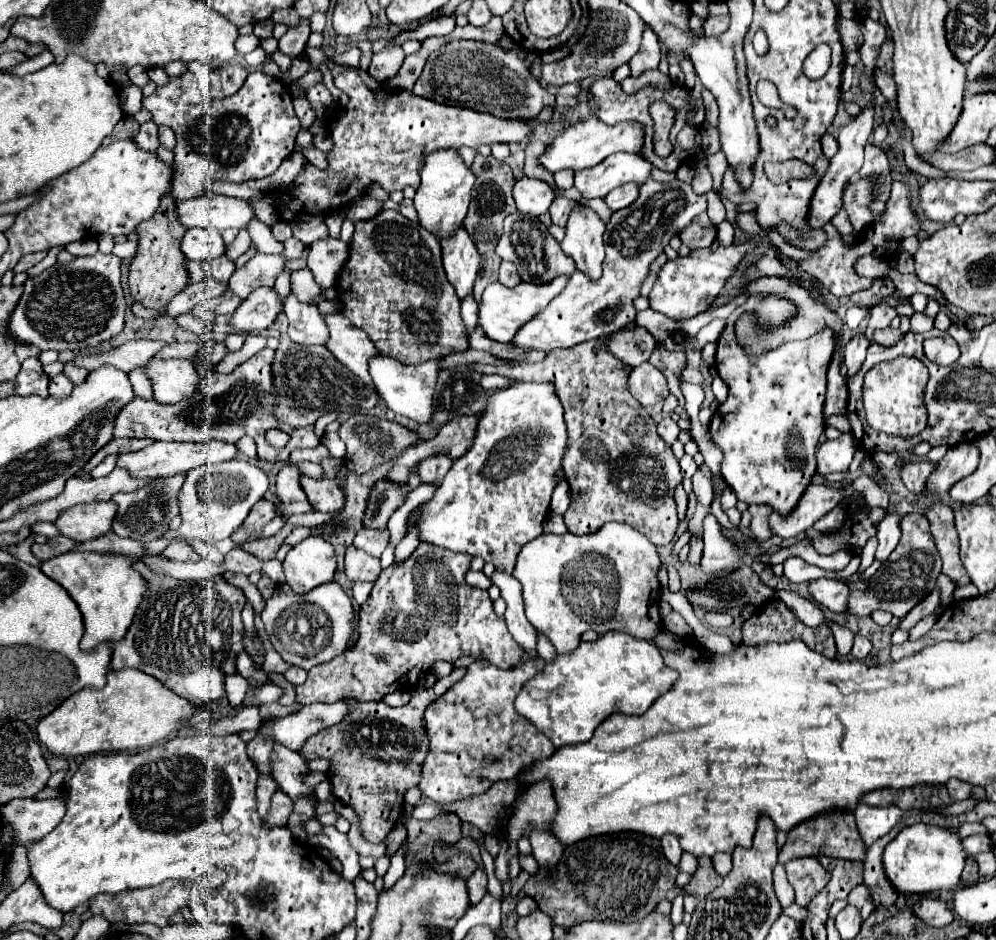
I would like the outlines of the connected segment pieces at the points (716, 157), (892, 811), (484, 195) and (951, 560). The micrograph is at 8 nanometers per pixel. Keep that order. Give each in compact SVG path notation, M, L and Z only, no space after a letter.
M716 152L712 156L706 156L706 166L712 174L712 180L714 180L714 186L712 190L720 196L720 190L722 190L722 178L724 178L724 172L726 172L726 158L722 152Z
M860 804L854 810L854 816L862 840L866 844L872 844L880 836L884 836L894 824L898 824L898 820L906 816L906 812L900 808L870 808Z
M476 156L474 162L472 162L472 172L476 174L476 184L474 184L474 196L472 196L472 202L470 202L470 208L468 208L468 214L462 222L462 226L466 228L466 232L474 238L476 246L478 246L478 252L482 256L480 260L480 274L474 282L474 296L476 300L480 300L482 296L482 290L496 282L498 280L498 264L500 264L500 256L494 254L494 248L496 248L496 240L502 232L502 222L508 214L514 214L516 212L516 204L514 204L514 196L512 196L512 186L514 186L514 176L512 176L512 170L508 164L504 162L498 162L494 160L492 156L486 158L486 156Z
M944 502L944 506L930 506L926 508L924 516L930 522L930 534L936 542L938 554L942 558L942 572L950 576L950 580L958 586L970 584L970 578L966 576L966 570L962 568L960 556L958 556L958 534L954 528L954 512Z

